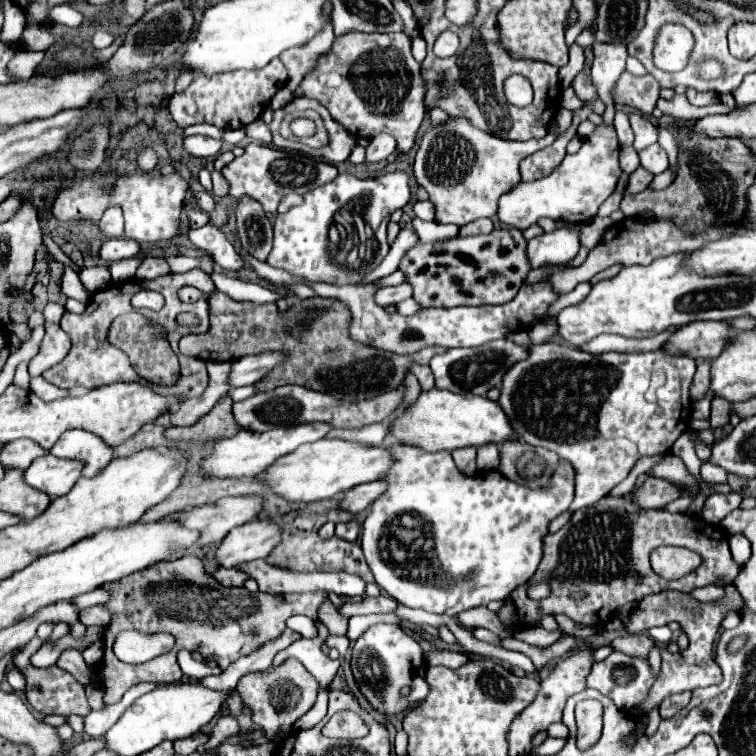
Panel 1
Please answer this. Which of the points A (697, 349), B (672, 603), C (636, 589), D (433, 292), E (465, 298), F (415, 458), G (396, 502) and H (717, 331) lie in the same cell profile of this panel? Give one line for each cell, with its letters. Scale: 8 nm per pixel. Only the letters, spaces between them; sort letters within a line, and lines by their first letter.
A H
B
C
D E
F G

